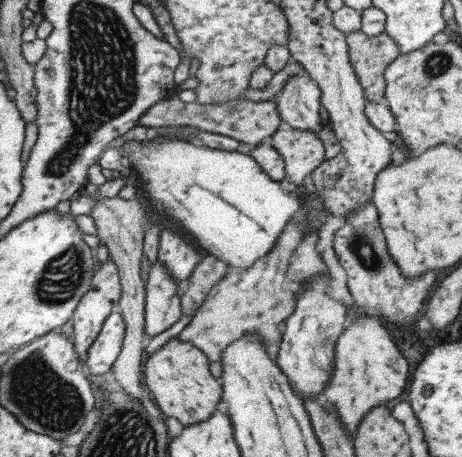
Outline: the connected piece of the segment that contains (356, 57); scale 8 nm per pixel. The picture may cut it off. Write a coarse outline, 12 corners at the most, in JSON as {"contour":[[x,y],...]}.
{"contour":[[385,32],[345,41],[363,97],[385,103],[384,71],[400,55]]}

